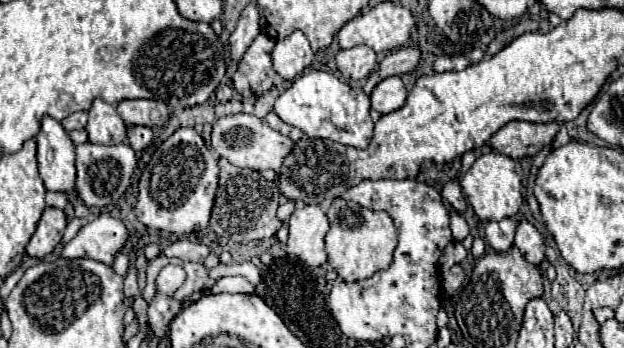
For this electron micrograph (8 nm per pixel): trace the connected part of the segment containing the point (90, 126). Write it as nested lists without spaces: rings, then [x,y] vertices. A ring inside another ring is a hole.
[[[103,99],[93,101],[85,129],[89,133],[89,141],[97,145],[117,145],[125,143],[127,139],[125,123],[119,117],[115,105],[105,103]]]

